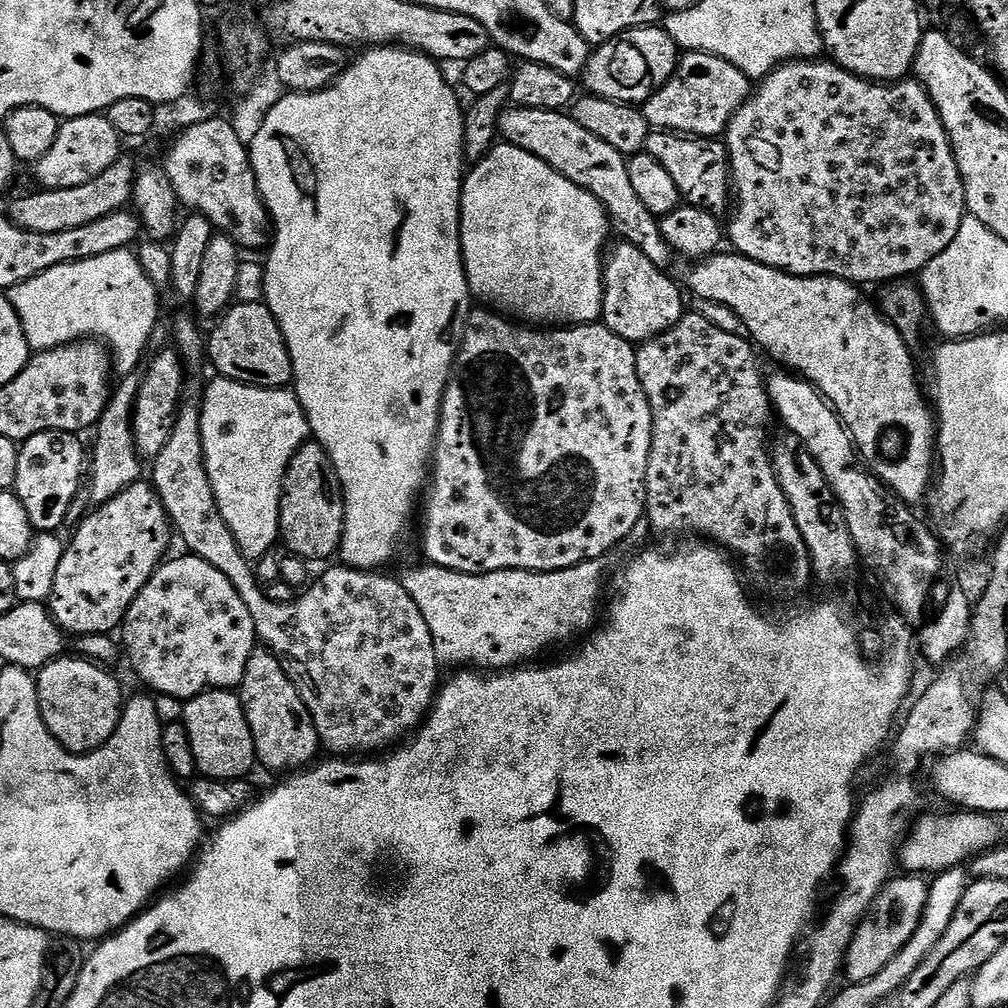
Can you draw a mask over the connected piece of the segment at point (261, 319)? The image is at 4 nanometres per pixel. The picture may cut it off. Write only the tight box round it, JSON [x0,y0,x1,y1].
[206,302,293,388]

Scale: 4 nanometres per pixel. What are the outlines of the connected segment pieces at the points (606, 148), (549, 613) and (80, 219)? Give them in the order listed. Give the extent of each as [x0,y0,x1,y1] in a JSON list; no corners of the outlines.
[[500,106,674,269],[402,560,608,670],[6,158,137,234]]

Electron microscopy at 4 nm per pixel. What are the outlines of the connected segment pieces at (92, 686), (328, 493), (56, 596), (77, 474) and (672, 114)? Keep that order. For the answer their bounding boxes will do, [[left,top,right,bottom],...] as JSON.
[[34,654,126,754],[280,442,344,561],[50,482,174,638],[14,432,86,534],[642,51,754,138]]

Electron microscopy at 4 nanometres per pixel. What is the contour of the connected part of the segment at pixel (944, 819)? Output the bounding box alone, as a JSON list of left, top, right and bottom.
[898,810,1001,874]

